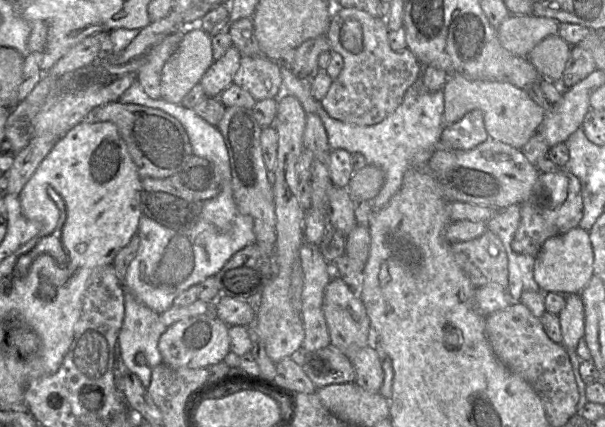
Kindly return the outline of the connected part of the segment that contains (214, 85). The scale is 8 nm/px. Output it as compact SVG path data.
M232 45L220 59L212 63L200 81L207 97L219 98L220 94L233 84L241 57L239 50Z

